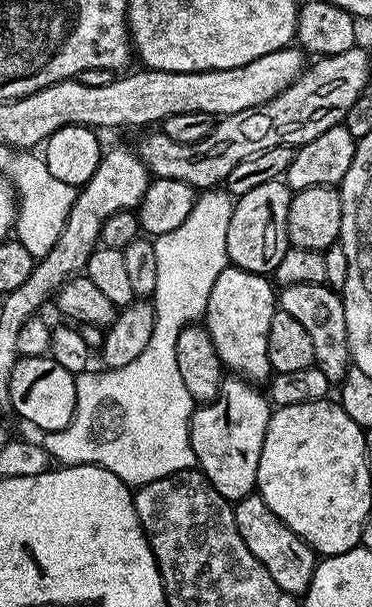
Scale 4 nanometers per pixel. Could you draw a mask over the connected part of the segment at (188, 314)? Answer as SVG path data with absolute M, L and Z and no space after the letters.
M206 189L195 198L192 205L192 213L188 213L188 221L184 221L184 225L180 225L180 229L176 229L172 233L164 233L157 236L153 240L156 249L156 289L152 296L154 312L156 313L156 321L151 327L152 337L145 345L144 351L140 353L140 357L132 361L131 364L124 365L123 368L114 370L102 369L101 372L91 370L89 373L82 373L74 380L76 385L76 409L72 421L68 425L64 425L64 429L59 431L47 431L41 436L40 442L42 447L49 453L51 460L55 464L65 465L67 467L75 467L81 463L88 465L96 465L108 469L108 473L116 473L116 477L120 477L120 481L124 481L127 485L141 485L151 483L160 477L168 477L177 471L189 471L195 466L194 454L192 453L192 441L190 440L190 419L194 415L196 406L194 399L188 393L188 389L184 385L184 380L180 377L180 368L176 362L176 345L180 341L180 333L185 327L197 324L199 320L206 314L206 306L208 305L208 297L212 297L212 285L216 285L216 277L220 277L220 273L228 265L228 249L226 242L228 241L228 221L232 221L232 209L234 204L231 196L222 189Z

